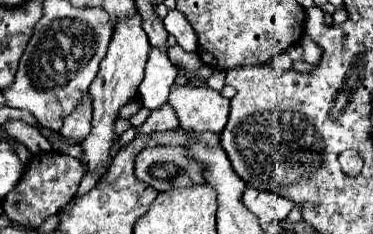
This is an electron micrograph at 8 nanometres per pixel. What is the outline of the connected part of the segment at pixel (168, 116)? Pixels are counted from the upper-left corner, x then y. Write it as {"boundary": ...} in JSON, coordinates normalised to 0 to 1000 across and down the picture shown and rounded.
{"boundary":[[[437,444],[426,470],[410,470],[399,504],[367,547],[367,573],[405,573],[421,556],[469,556],[480,538],[480,513],[453,444]]]}

